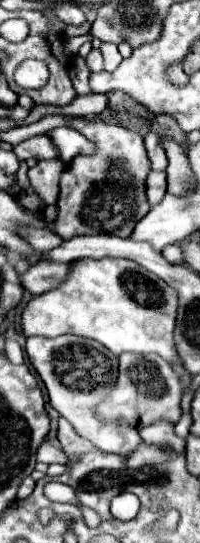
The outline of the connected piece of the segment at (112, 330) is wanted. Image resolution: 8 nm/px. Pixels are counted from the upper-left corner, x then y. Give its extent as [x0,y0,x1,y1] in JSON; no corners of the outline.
[21,258,181,362]

